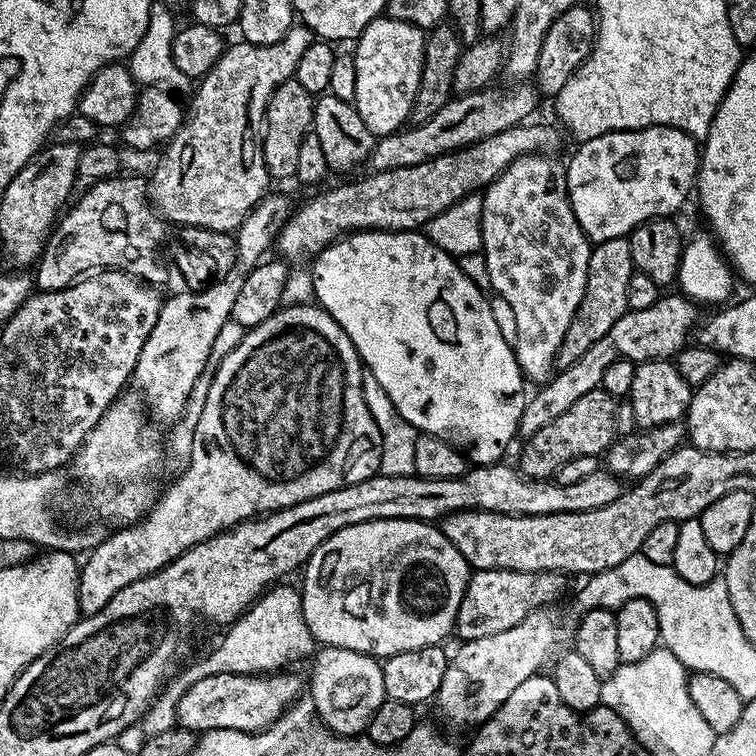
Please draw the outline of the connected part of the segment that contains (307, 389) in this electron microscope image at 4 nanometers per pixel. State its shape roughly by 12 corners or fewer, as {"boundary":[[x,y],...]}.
{"boundary":[[281,307],[215,365],[187,468],[78,606],[377,475],[354,342]]}

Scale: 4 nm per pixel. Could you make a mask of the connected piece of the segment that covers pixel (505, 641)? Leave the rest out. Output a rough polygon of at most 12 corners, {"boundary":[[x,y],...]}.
{"boundary":[[558,616],[463,641],[434,697],[479,729],[553,655]]}

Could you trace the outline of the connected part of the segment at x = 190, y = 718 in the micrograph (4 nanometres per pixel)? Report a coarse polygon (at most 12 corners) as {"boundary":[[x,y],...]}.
{"boundary":[[292,670],[211,674],[176,724],[263,732],[301,699]]}

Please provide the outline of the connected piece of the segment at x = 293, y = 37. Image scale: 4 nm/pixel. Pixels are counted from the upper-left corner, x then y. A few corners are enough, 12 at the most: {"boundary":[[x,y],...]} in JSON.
{"boundary":[[237,42],[147,185],[165,221],[232,234],[269,195],[264,112],[313,42]]}

